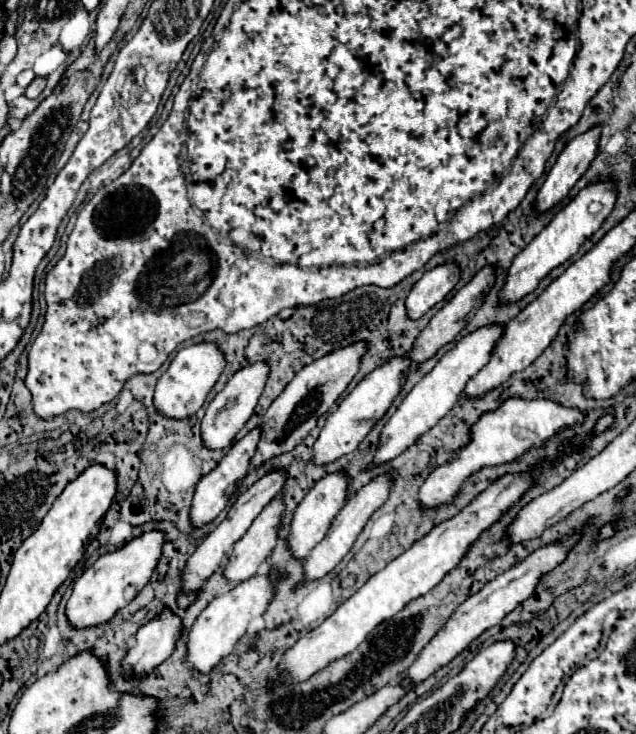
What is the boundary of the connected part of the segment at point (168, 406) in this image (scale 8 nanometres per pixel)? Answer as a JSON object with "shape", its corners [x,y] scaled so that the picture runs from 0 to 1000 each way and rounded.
{"shape":[[[329,466],[303,469],[281,477],[263,507],[247,518],[241,537],[241,550],[247,561],[272,572],[288,572],[303,567],[319,553],[325,537],[344,518],[351,499],[354,499],[354,488],[347,488],[347,477],[341,477],[341,471],[329,471]]]}

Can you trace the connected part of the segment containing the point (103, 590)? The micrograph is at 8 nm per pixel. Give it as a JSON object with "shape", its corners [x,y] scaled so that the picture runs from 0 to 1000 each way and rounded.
{"shape":[[[247,722],[200,738],[190,749],[159,757],[127,782],[127,787],[115,798],[115,809],[102,828],[108,850],[127,858],[171,847],[225,804],[241,782],[241,771],[247,771],[247,760],[253,760],[253,728],[247,728]]]}

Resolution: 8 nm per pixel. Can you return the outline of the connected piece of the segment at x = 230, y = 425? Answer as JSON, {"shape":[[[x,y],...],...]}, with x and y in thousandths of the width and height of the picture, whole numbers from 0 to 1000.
{"shape":[[[401,493],[388,501],[379,501],[357,523],[354,529],[332,545],[332,550],[322,559],[322,567],[316,572],[316,599],[319,608],[329,613],[351,613],[363,608],[373,589],[385,580],[385,575],[395,569],[398,556],[417,529],[417,515],[423,512],[423,499],[417,493]]]}

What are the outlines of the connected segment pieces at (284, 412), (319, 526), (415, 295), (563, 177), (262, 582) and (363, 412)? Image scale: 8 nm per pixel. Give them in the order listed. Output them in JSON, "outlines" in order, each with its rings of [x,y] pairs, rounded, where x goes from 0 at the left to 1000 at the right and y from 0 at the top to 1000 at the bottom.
{"outlines":[[[[558,466],[549,474],[527,477],[524,482],[495,490],[492,496],[480,499],[473,507],[464,510],[464,515],[451,523],[442,540],[410,567],[410,597],[404,605],[404,616],[392,629],[395,638],[407,638],[420,627],[458,616],[483,597],[483,591],[495,583],[502,567],[508,567],[524,553],[524,548],[536,540],[536,534],[546,529],[546,523],[564,504],[568,482],[574,482],[574,466]]],[[[542,643],[517,646],[508,654],[502,654],[476,678],[476,684],[467,689],[461,708],[458,708],[454,730],[451,730],[451,741],[454,741],[461,760],[467,763],[480,760],[505,738],[505,733],[511,733],[511,722],[517,722],[517,711],[530,703],[530,695],[542,689],[542,657],[549,657]]],[[[706,360],[668,371],[662,381],[646,392],[637,409],[640,433],[646,436],[662,433],[675,420],[693,411],[712,395],[715,387],[719,387],[719,368],[712,368],[712,362]]],[[[929,174],[926,180],[901,188],[888,204],[879,210],[873,226],[860,237],[860,245],[854,248],[851,259],[844,262],[844,270],[838,275],[838,292],[863,289],[869,281],[876,281],[895,259],[904,253],[904,248],[920,237],[926,223],[932,221],[939,210],[939,191],[945,177]]],[[[404,782],[401,787],[376,793],[344,815],[332,817],[329,826],[310,839],[303,856],[297,858],[294,888],[291,888],[294,905],[316,918],[329,918],[351,896],[357,896],[366,888],[373,872],[385,864],[388,850],[420,831],[429,809],[432,804],[423,790],[423,782]]],[[[637,485],[615,488],[612,493],[605,493],[605,499],[596,499],[593,504],[586,504],[586,510],[580,510],[580,515],[571,515],[558,526],[558,531],[533,550],[533,556],[524,564],[517,564],[502,597],[492,605],[492,632],[511,635],[511,632],[520,632],[530,624],[555,616],[571,602],[571,597],[580,591],[580,586],[590,580],[590,575],[602,569],[602,564],[615,553],[618,542],[627,537],[637,515],[640,515]]]]}

